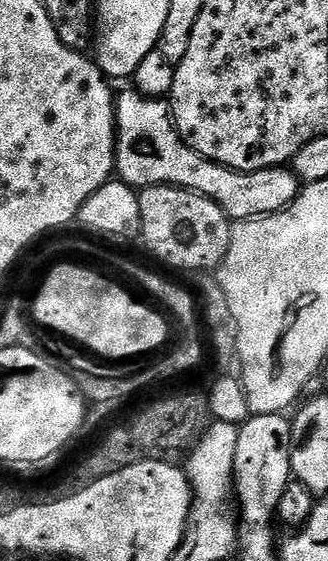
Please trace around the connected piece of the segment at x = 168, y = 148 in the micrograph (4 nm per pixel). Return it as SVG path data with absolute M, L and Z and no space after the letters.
M137 91L119 92L116 97L116 123L118 124L118 139L114 143L114 168L117 176L126 185L132 185L141 191L150 185L175 185L181 189L191 189L193 193L204 195L218 204L231 222L253 221L256 217L267 217L282 209L289 209L300 192L300 182L293 168L279 167L277 169L261 169L251 173L241 173L227 165L218 165L207 157L202 157L192 147L182 141L182 136L174 127L170 102L156 97L144 97Z

